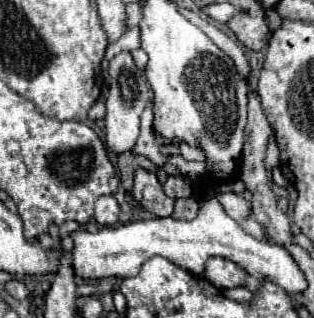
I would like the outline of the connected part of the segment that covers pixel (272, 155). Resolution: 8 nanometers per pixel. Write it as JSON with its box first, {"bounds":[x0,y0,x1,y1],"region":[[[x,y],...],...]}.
{"bounds":[264,139,278,169],"region":[[[270,139],[270,143],[268,143],[264,165],[266,165],[266,169],[272,169],[272,167],[278,165],[278,147],[276,147],[276,141],[274,139]]]}

